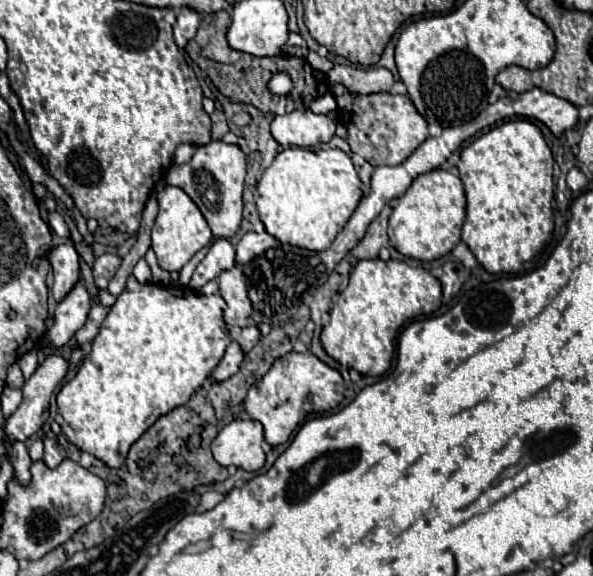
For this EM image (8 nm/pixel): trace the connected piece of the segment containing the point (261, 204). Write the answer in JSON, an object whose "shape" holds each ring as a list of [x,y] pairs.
{"shape":[[[289,147],[281,151],[273,163],[263,171],[261,179],[255,189],[255,203],[259,217],[267,229],[269,235],[273,235],[281,243],[289,243],[301,249],[309,251],[325,251],[337,233],[345,227],[349,217],[353,215],[355,207],[359,205],[363,193],[361,193],[361,179],[353,167],[353,161],[347,153],[341,149],[301,149],[301,147]]]}

